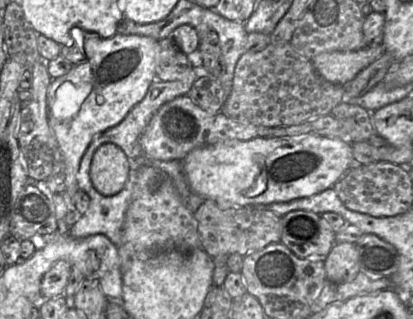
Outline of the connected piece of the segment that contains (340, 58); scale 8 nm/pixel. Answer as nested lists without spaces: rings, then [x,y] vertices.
[[[382,44],[353,51],[331,51],[312,59],[317,72],[333,84],[344,85],[385,53]]]

